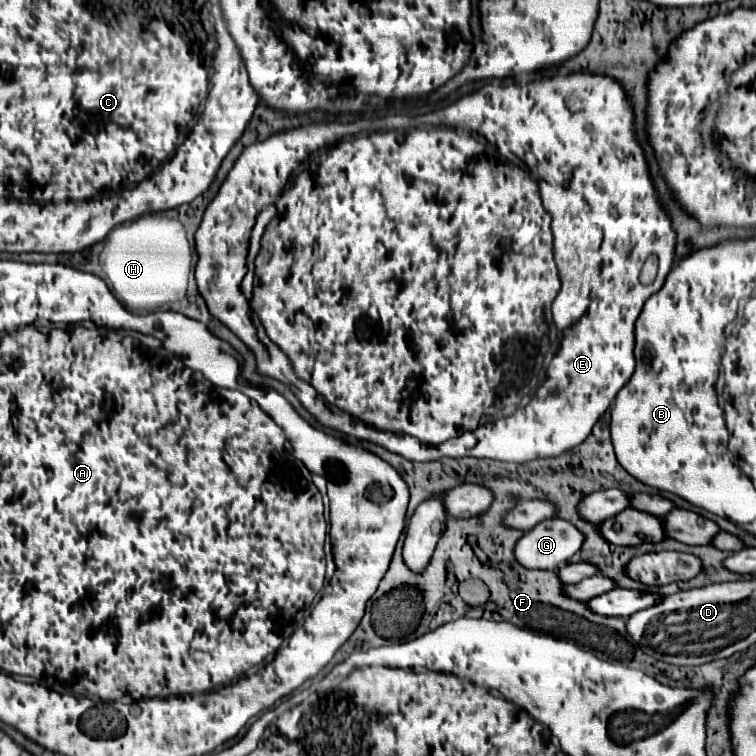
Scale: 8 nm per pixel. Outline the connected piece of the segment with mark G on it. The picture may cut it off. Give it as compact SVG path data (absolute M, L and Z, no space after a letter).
M559 517L545 519L531 531L525 531L515 545L515 559L525 569L553 571L567 563L583 543L583 535Z

